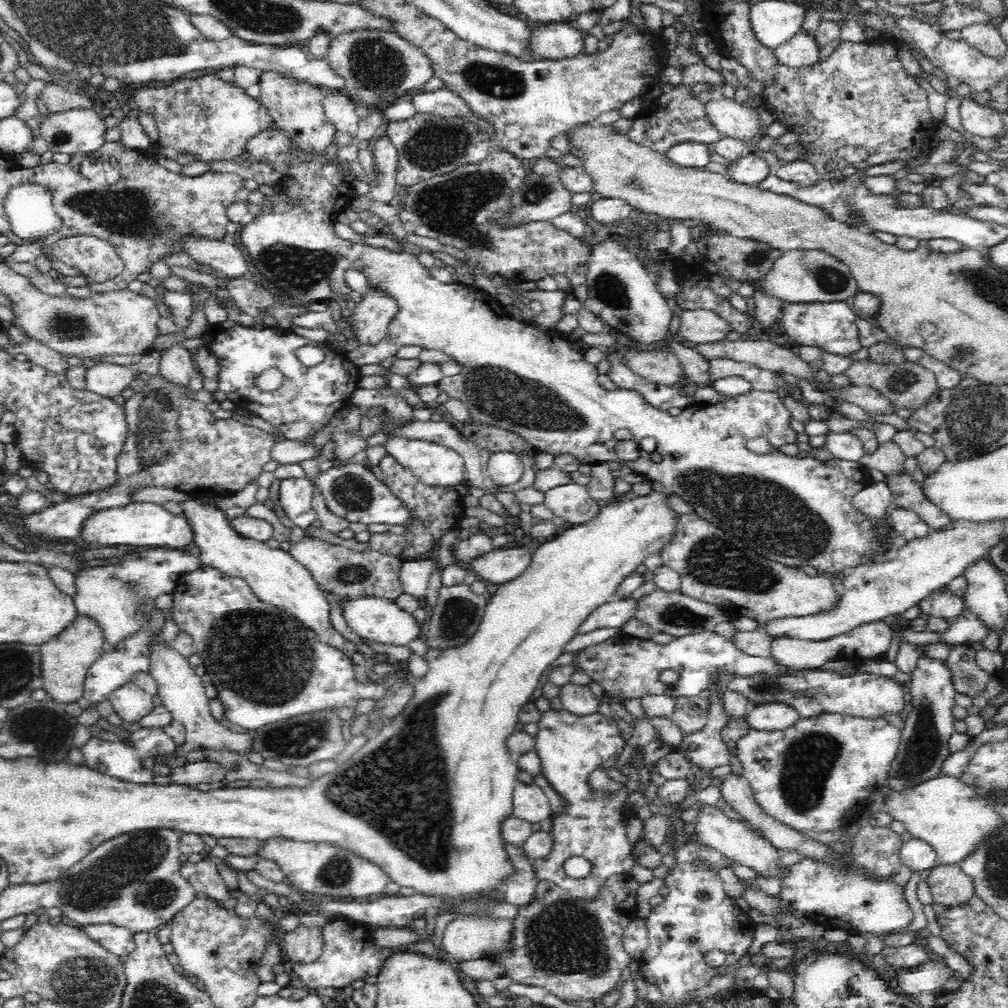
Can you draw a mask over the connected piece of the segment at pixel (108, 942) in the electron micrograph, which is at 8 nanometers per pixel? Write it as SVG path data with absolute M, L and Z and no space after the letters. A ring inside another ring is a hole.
M84 925L81 928L92 940L123 959L136 948L135 933L128 929L114 925Z

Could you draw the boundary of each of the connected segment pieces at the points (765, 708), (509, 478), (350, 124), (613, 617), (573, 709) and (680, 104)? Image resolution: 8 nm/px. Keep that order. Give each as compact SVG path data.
M784 702L761 703L745 715L745 721L753 730L784 730L800 718L798 710Z
M491 453L487 462L488 476L498 488L516 484L522 478L524 470L522 460L515 453Z
M332 90L324 97L325 117L337 130L353 137L356 134L359 117L356 115L356 104L340 90Z
M614 597L595 608L578 627L578 634L590 634L600 628L621 628L632 617L637 600L635 598Z
M573 683L565 684L560 688L560 699L563 710L578 717L586 717L598 713L600 700L592 694L589 686L577 686Z
M683 83L675 85L670 92L662 93L647 105L646 109L632 119L625 135L632 142L664 155L672 146L678 144L694 142L709 145L721 137L718 130L705 117L704 103Z

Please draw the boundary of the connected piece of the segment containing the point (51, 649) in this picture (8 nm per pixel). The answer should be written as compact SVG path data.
M79 615L78 618L68 626L64 632L60 632L56 638L40 645L41 650L41 686L42 690L48 693L48 698L60 704L74 704L74 702L82 703L84 682L88 669L102 656L105 652L103 648L103 634L89 618Z

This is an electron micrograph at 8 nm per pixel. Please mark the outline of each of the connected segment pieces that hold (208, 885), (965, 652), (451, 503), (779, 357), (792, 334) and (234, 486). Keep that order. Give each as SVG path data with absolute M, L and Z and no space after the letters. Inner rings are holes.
M203 856L196 864L186 860L182 864L182 876L192 885L196 897L223 903L232 898L232 894L225 886L216 865L217 861L213 857Z
M954 644L952 652L946 658L948 666L952 669L952 676L957 682L955 688L957 693L969 696L971 699L984 690L986 683L994 678L984 668L979 667L975 659L976 650L970 646Z
M386 453L379 462L384 471L384 485L396 495L406 510L409 510L412 520L404 525L404 536L408 546L404 548L401 558L418 559L423 558L432 551L432 544L449 532L457 528L461 520L465 517L463 496L454 487L432 487L426 486L414 476L414 473L402 466L391 454Z
M729 337L726 341L717 344L700 344L695 350L704 356L708 362L715 358L753 364L772 372L792 374L796 378L804 378L814 384L815 374L810 372L808 363L792 351L766 340L742 340L739 337Z
M850 301L784 304L781 320L785 333L794 344L814 346L821 352L844 358L850 358L861 348L856 314Z
M138 373L125 393L124 410L128 425L128 438L117 458L118 484L110 488L90 494L70 496L70 500L50 503L38 513L24 518L24 533L30 537L44 538L76 538L81 536L84 523L93 514L104 510L124 508L134 502L134 495L143 489L166 488L184 493L191 498L204 497L217 500L222 496L230 496L242 490L254 479L258 479L263 466L270 461L270 451L274 436L249 426L243 419L214 418L208 411L208 400L192 400L186 396L186 385L178 385L160 376L160 373L149 377Z

